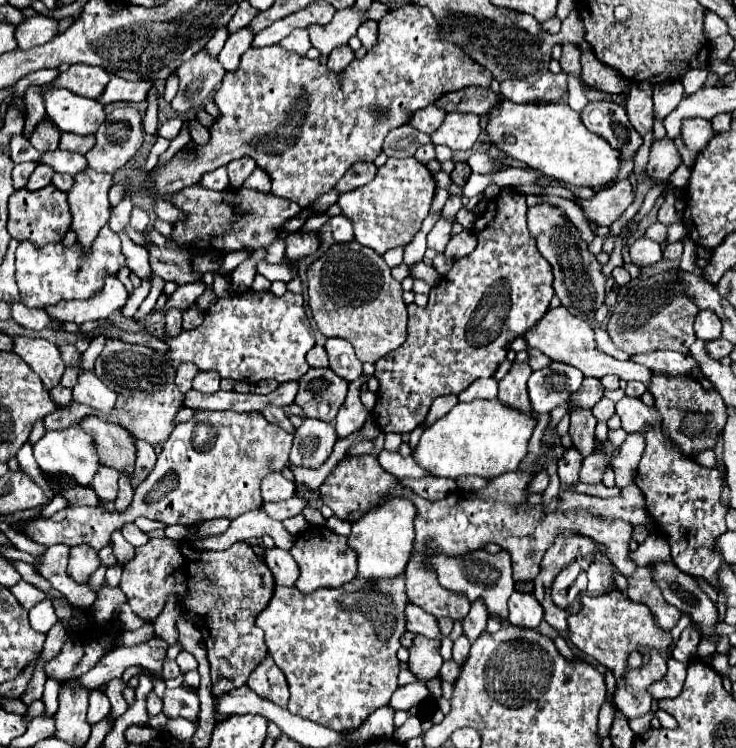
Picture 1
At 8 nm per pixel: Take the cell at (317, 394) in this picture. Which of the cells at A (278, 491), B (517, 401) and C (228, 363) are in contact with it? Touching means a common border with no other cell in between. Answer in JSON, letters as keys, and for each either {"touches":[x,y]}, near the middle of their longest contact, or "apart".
{"A":"apart","B":"apart","C":{"touches":[303,375]}}

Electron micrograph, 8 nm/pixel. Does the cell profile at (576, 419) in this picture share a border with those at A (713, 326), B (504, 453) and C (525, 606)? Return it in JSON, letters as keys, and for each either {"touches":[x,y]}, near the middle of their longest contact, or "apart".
{"A":"apart","B":"apart","C":"apart"}

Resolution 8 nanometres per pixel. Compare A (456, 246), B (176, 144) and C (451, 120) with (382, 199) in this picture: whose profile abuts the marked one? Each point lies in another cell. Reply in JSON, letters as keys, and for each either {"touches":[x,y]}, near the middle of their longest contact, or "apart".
{"A":"apart","B":"apart","C":"apart"}

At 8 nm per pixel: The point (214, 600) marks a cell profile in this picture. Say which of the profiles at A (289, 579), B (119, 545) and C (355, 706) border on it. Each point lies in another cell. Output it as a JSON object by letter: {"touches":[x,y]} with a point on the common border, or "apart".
{"A":{"touches":[270,570]},"B":{"touches":[132,558]},"C":{"touches":[257,616]}}

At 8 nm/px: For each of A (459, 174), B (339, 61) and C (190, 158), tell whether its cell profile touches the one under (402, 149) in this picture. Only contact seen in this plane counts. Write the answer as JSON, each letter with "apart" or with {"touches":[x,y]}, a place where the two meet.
{"A":"apart","B":"apart","C":{"touches":[390,131]}}

